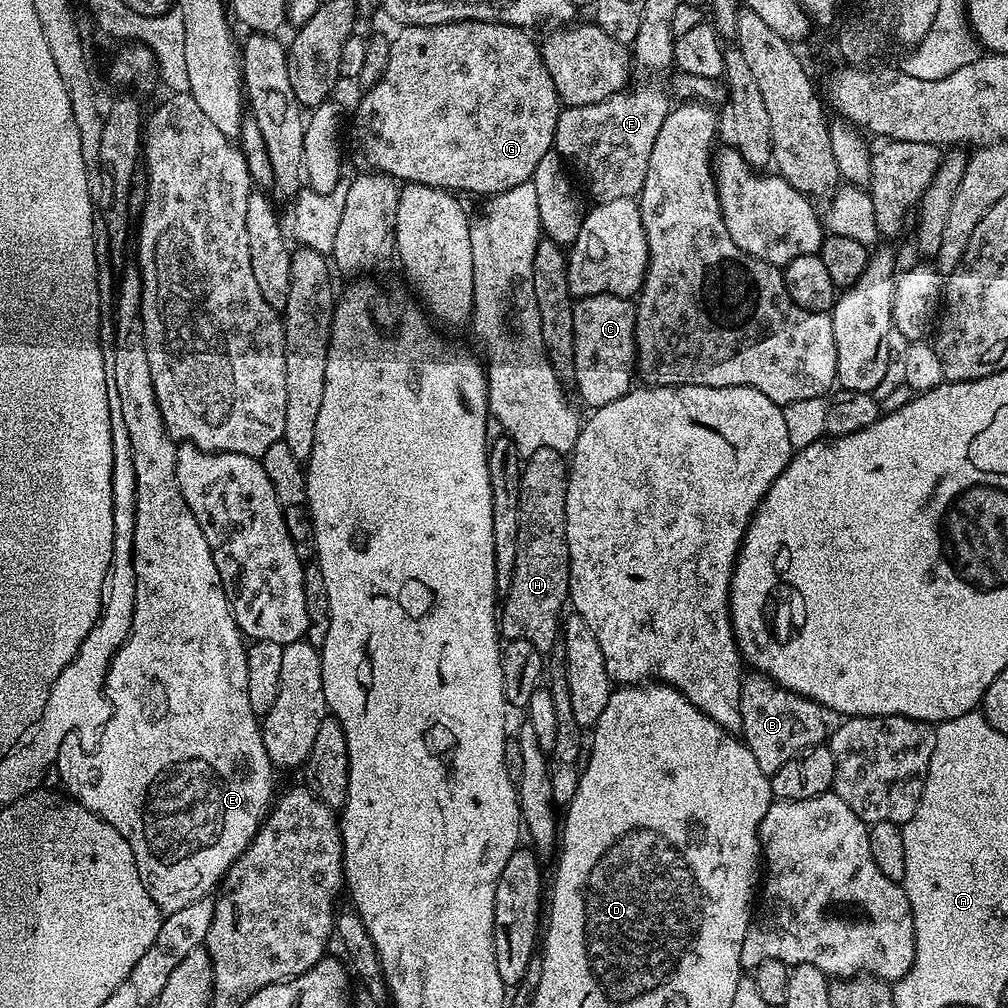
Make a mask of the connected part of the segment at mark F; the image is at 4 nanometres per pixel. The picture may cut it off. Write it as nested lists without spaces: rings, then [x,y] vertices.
[[[635,84],[631,85],[630,90],[616,92],[597,104],[565,107],[558,118],[555,151],[560,153],[570,168],[572,163],[571,171],[580,175],[585,190],[593,196],[596,204],[614,202],[614,198],[630,200],[639,197],[646,182],[646,166],[650,162],[650,150],[654,150],[654,138],[658,138],[658,130],[662,130],[662,122],[666,122],[670,111],[667,91],[664,93],[652,84]]]

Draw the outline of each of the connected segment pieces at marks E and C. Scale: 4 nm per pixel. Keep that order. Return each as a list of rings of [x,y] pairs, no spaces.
[[[128,266],[118,277],[116,290],[116,314],[112,328],[112,348],[110,344],[110,388],[114,393],[115,403],[120,404],[122,419],[126,422],[126,434],[130,440],[130,454],[134,462],[134,486],[136,487],[136,509],[134,510],[134,546],[132,547],[132,565],[136,575],[136,601],[134,602],[134,618],[130,626],[130,634],[126,642],[114,654],[108,667],[104,693],[112,704],[112,717],[99,733],[100,745],[93,752],[71,752],[71,747],[65,746],[58,750],[58,758],[54,765],[55,775],[60,775],[62,783],[68,787],[73,801],[90,810],[98,818],[102,818],[134,850],[134,862],[138,866],[138,874],[150,894],[150,898],[158,906],[161,914],[174,910],[182,910],[190,906],[190,902],[198,902],[209,895],[216,883],[223,881],[229,868],[235,864],[240,855],[246,851],[252,839],[256,836],[266,813],[270,808],[272,796],[272,772],[274,765],[267,756],[263,746],[263,734],[258,713],[250,706],[248,693],[248,653],[246,640],[232,617],[232,607],[228,605],[226,590],[222,586],[222,578],[218,574],[218,566],[214,566],[214,558],[210,546],[206,542],[206,534],[202,534],[202,526],[198,526],[198,518],[190,514],[190,506],[186,506],[186,498],[182,498],[182,490],[178,486],[176,473],[177,441],[173,440],[164,429],[162,414],[158,410],[158,402],[154,394],[154,384],[150,378],[150,362],[146,359],[146,334],[142,326],[142,278],[139,267]]]
[[[603,292],[574,304],[576,392],[595,410],[622,398],[634,387],[636,372],[636,306],[631,299]]]

